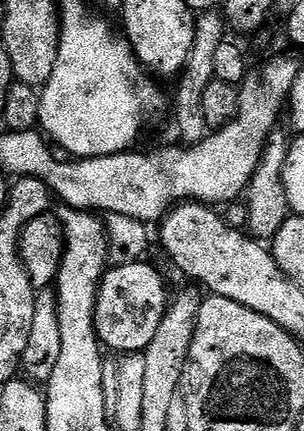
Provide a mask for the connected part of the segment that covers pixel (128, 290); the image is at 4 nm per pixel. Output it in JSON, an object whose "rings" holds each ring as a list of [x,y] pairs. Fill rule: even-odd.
{"rings":[[[139,262],[132,265],[109,267],[100,280],[96,295],[96,337],[112,354],[144,352],[154,339],[158,326],[170,303],[170,291],[164,276],[152,264]]]}

